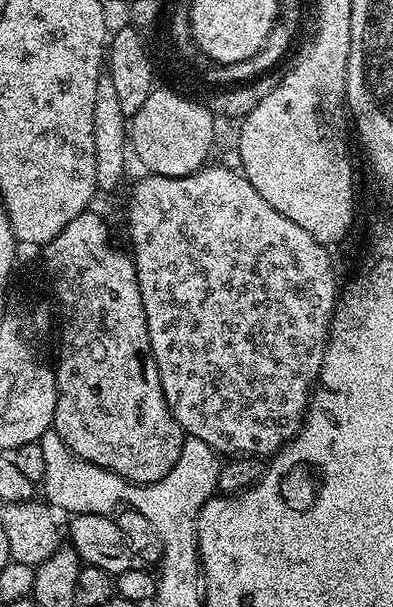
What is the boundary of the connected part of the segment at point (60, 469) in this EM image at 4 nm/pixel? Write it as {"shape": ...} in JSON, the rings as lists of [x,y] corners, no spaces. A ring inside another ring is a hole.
{"shape":[[[53,428],[43,433],[38,443],[45,461],[41,492],[42,495],[44,492],[44,499],[49,506],[67,510],[72,515],[111,516],[122,508],[141,512],[153,525],[163,545],[162,561],[175,562],[179,554],[187,554],[186,581],[198,581],[201,563],[195,538],[195,522],[201,507],[214,497],[218,489],[222,466],[219,455],[209,448],[209,444],[197,437],[186,437],[177,464],[165,477],[150,483],[131,483],[112,470],[81,460]]]}

